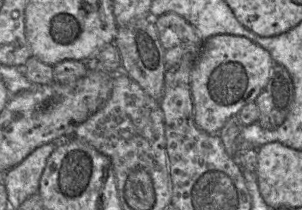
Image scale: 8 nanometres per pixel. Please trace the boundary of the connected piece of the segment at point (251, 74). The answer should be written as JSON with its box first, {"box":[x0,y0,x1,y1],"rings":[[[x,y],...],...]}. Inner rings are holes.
{"box":[188,34,273,134],"rings":[[[220,34],[206,39],[192,63],[188,86],[197,127],[208,134],[219,134],[231,117],[256,100],[268,83],[273,64],[267,50],[245,37]]]}

